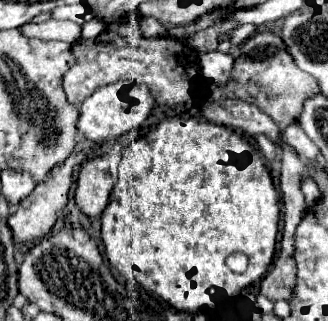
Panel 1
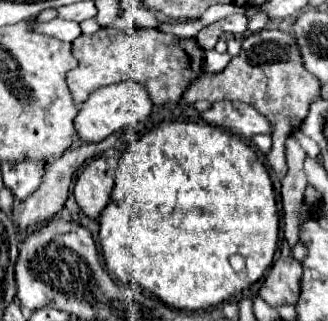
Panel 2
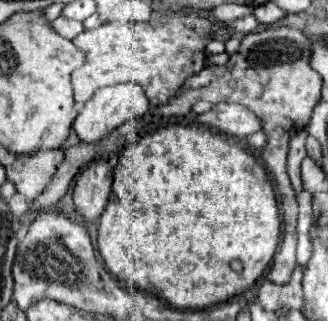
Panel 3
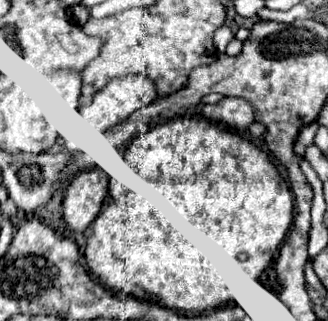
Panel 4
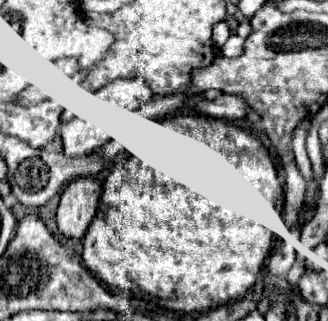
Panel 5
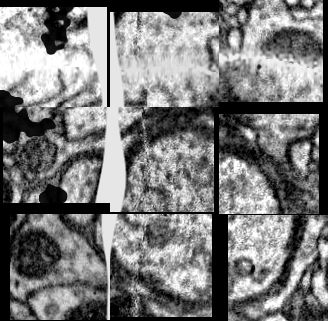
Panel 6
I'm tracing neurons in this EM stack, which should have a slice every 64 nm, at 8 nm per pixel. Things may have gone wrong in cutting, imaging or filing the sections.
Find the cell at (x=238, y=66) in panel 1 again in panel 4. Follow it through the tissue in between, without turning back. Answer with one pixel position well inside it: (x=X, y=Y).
(x=283, y=71)

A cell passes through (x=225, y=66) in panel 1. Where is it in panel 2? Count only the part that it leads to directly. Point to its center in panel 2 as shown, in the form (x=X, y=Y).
(x=214, y=62)

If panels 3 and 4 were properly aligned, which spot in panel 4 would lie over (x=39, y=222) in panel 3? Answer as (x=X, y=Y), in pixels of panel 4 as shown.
(x=26, y=235)

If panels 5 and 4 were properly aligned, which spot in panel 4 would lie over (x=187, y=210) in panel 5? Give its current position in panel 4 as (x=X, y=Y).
(x=205, y=187)

